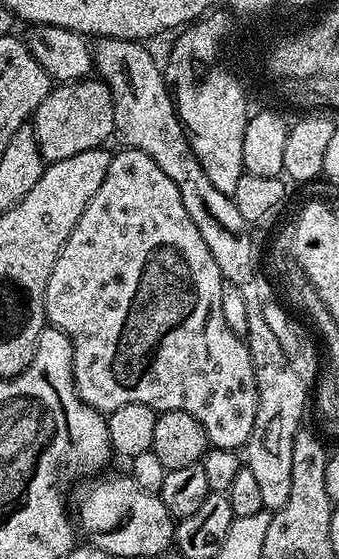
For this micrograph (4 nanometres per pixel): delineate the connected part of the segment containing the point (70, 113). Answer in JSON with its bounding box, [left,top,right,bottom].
[33,78,116,161]

